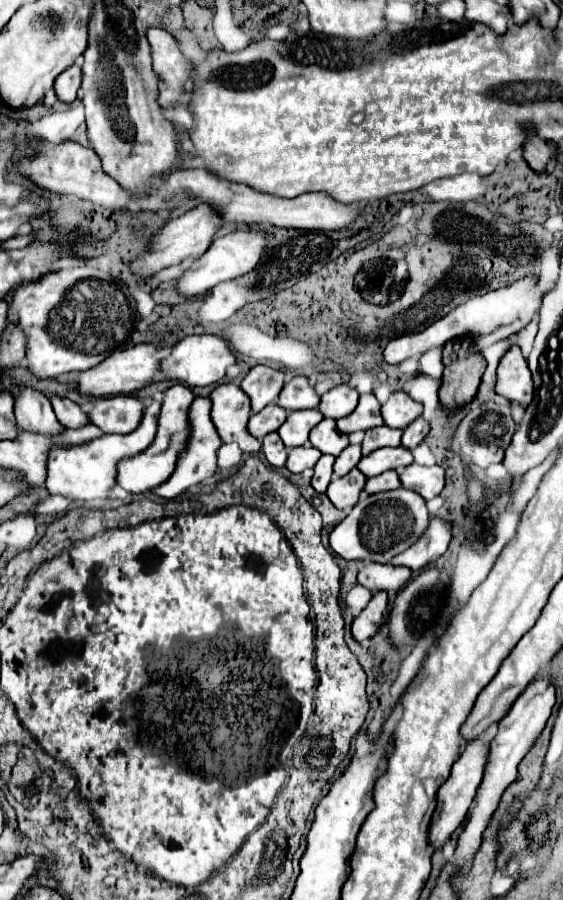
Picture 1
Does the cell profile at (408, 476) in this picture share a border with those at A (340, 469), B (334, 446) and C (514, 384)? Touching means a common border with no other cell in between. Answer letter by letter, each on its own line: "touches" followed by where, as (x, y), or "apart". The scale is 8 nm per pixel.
A: apart
B: apart
C: apart

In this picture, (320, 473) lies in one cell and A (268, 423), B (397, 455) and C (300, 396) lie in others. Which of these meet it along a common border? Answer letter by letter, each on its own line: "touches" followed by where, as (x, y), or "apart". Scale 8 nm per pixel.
A: apart
B: apart
C: apart

